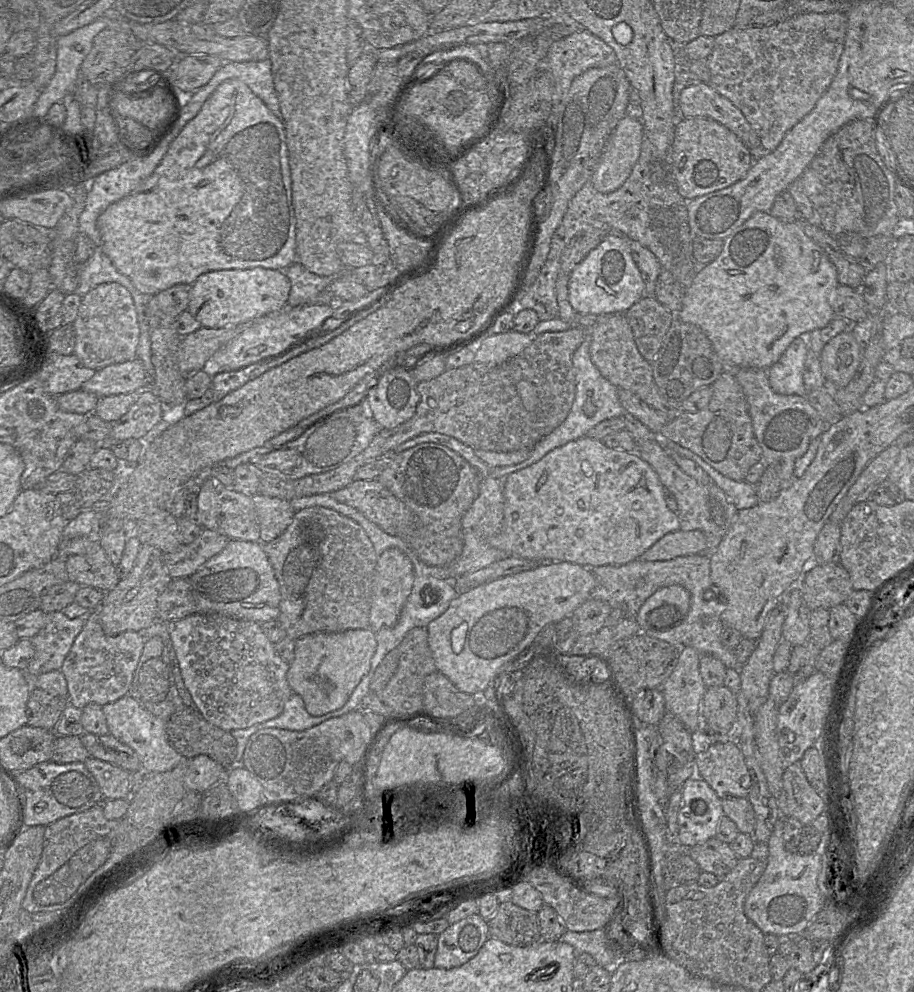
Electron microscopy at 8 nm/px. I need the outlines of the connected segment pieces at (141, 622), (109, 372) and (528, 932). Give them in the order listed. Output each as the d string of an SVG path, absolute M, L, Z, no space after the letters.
M146 544L142 545L130 573L125 578L120 579L117 585L105 594L99 609L93 610L98 611L100 623L106 635L116 636L126 631L139 632L158 620L158 598L172 581L172 578L164 565L162 555L162 552L156 547Z
M138 358L111 364L96 370L91 379L81 389L99 398L129 394L141 391L148 384L148 375L142 361Z
M512 901L500 902L498 909L487 921L489 937L512 946L529 946L541 938L538 915Z

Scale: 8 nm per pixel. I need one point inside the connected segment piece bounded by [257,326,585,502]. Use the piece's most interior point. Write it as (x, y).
(478, 404)

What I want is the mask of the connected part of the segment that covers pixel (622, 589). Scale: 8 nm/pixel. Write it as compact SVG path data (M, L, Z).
M693 554L661 561L636 559L623 565L605 565L590 569L596 578L590 597L607 602L613 609L623 609L626 617L635 617L643 603L658 589L670 585L683 586L690 593L690 608L684 620L666 631L643 633L666 641L679 650L693 647L701 655L711 655L719 659L726 668L740 670L743 666L738 663L734 650L728 650L721 642L724 625L720 616L727 608L727 600L711 580L710 555Z

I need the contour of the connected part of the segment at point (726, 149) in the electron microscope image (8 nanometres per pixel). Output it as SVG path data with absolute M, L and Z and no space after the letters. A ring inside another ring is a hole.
M711 118L677 120L674 139L666 157L678 193L685 200L725 189L746 177L754 158L751 151L728 128Z

